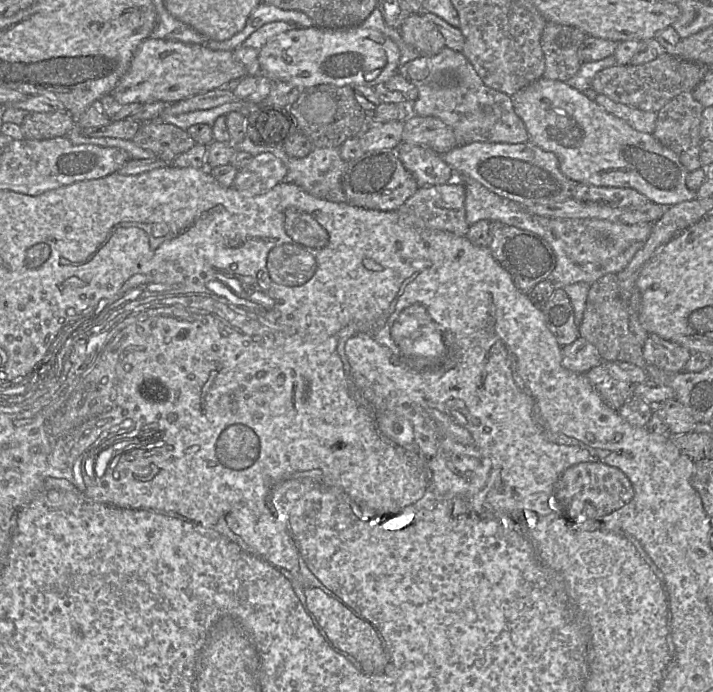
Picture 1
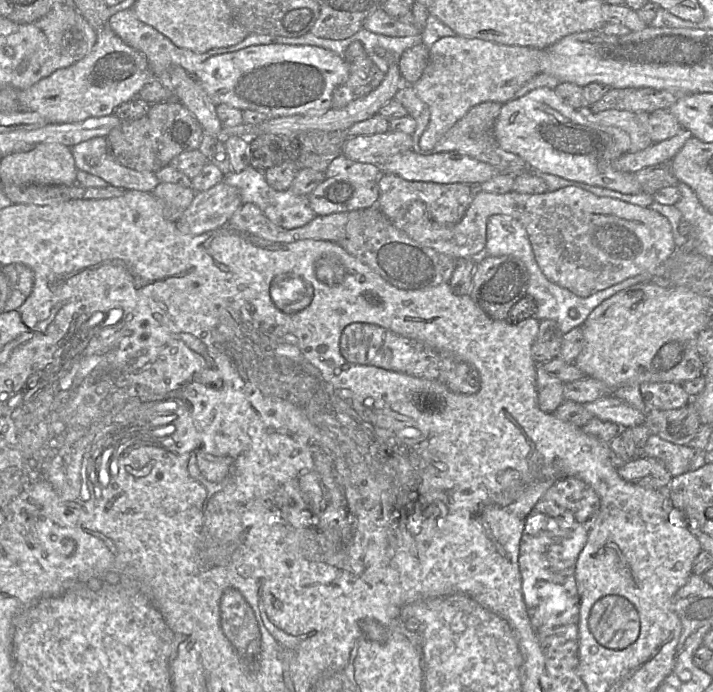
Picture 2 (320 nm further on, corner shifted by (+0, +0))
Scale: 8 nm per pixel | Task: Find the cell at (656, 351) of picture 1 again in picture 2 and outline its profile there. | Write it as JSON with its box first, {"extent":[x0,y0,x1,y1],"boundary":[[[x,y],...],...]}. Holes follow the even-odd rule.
{"extent":[640,382,692,410],"boundary":[[[644,382],[640,391],[647,410],[672,410],[685,406],[692,398],[682,384],[673,382]]]}

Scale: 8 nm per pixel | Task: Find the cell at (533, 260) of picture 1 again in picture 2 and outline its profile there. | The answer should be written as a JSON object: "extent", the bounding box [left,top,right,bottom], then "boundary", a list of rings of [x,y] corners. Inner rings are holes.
{"extent":[472,256,529,320],"boundary":[[[487,256],[475,267],[472,289],[474,302],[492,319],[506,320],[511,308],[527,294],[529,273],[525,264],[513,256]]]}

